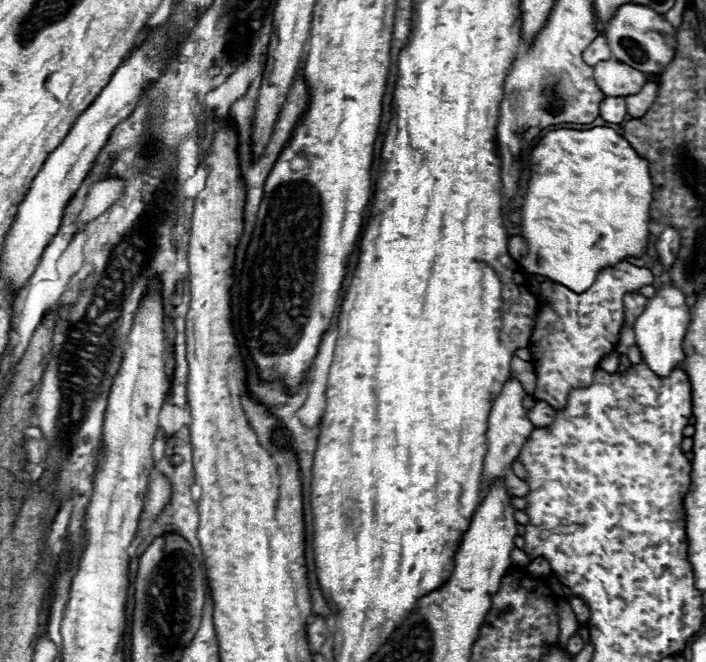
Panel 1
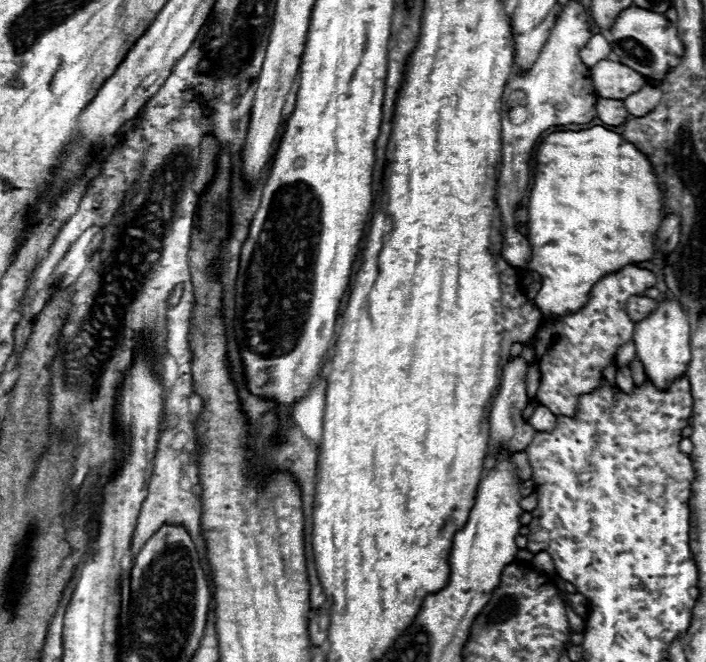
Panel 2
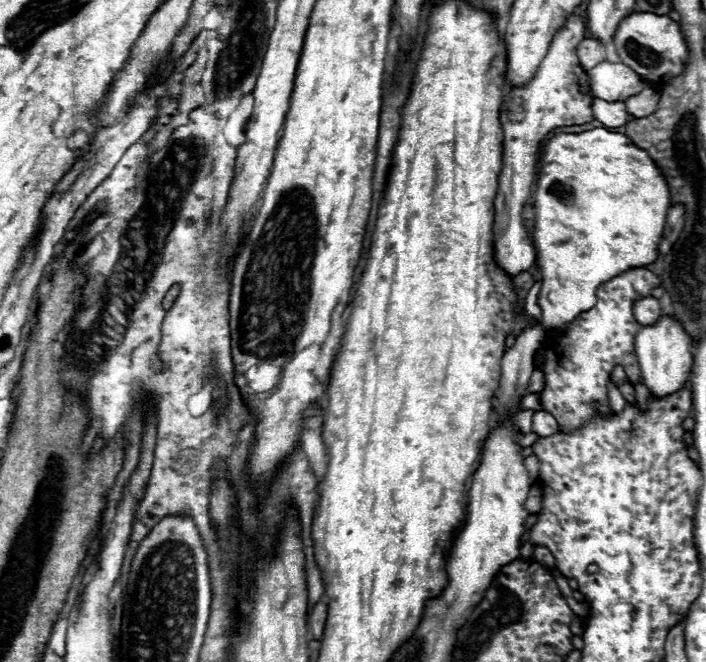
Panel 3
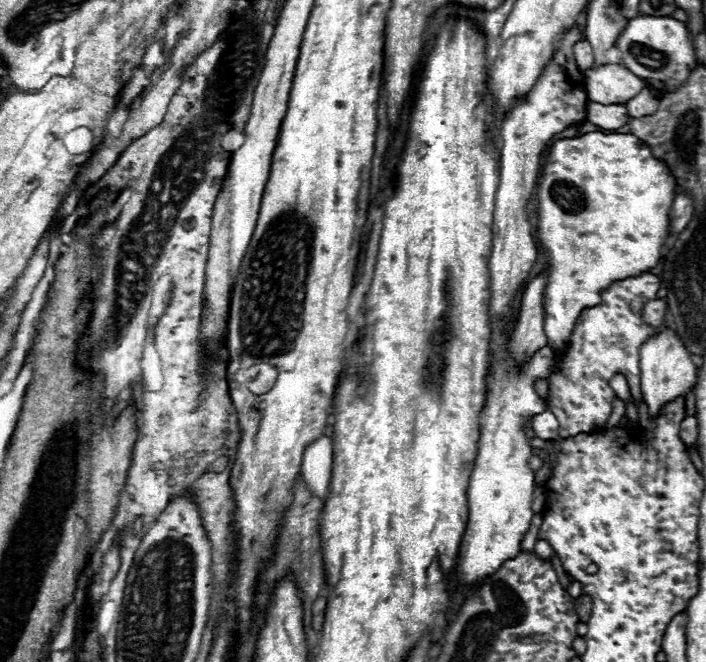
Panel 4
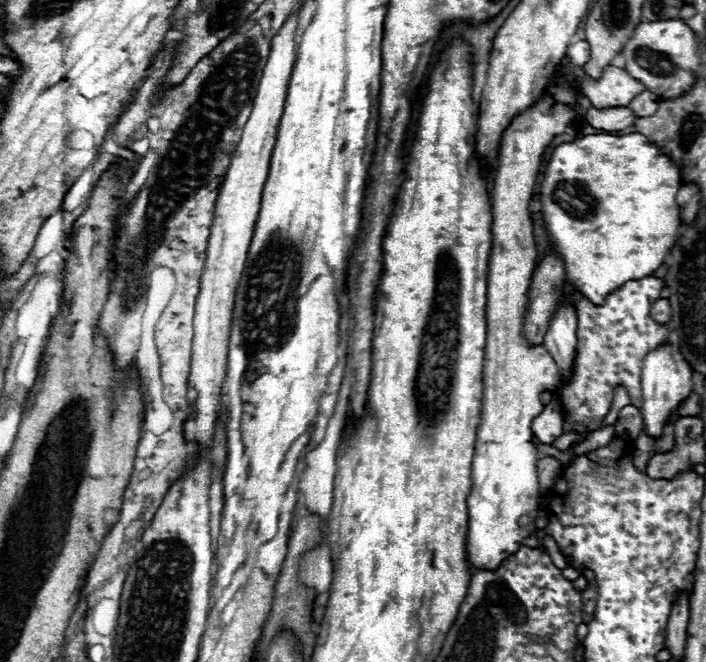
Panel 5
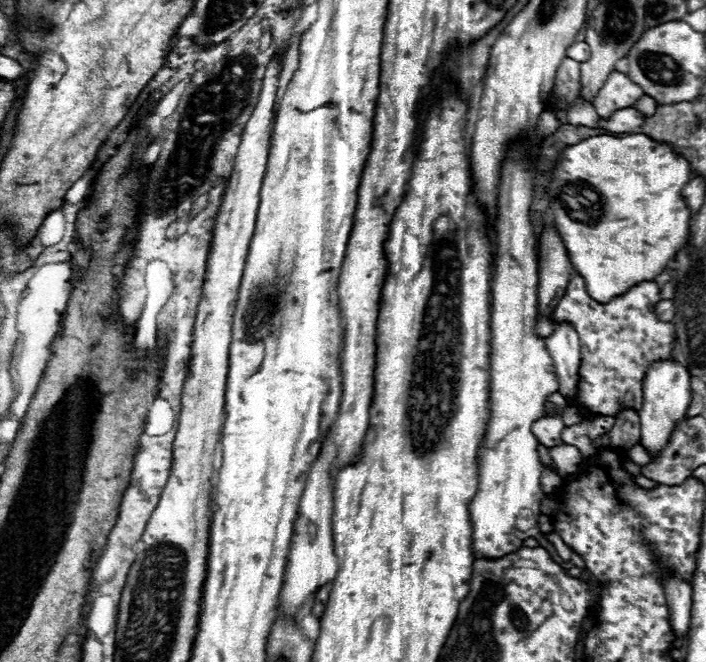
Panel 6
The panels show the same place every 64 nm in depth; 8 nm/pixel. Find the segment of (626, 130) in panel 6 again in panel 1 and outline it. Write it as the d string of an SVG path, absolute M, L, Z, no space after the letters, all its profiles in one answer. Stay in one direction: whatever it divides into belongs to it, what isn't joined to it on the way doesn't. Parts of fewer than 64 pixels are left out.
M604 98L600 104L600 118L612 124L622 124L628 118L624 98Z

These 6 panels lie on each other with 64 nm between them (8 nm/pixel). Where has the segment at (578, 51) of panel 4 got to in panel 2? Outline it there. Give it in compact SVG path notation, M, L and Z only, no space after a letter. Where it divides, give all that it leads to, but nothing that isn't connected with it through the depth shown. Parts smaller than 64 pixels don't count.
M602 34L592 36L592 38L586 42L586 46L582 48L582 52L580 52L582 62L584 62L588 68L592 68L594 64L598 64L598 60L606 60L608 54L610 54L610 44L608 44L608 40L606 40Z

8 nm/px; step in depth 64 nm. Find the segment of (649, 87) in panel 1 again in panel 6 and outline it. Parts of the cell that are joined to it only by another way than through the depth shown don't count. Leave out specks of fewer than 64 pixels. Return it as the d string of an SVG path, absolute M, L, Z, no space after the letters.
M644 95L638 102L636 102L636 104L634 104L634 108L636 108L638 112L642 112L644 116L648 117L654 114L656 108L658 108L658 104L656 104L652 97Z

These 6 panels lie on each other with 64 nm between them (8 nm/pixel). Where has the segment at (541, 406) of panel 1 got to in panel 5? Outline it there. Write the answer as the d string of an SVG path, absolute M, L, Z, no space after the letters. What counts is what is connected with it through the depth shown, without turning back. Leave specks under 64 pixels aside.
M550 400L540 416L532 420L532 432L542 444L554 444L556 438L564 432L562 406L558 400Z

